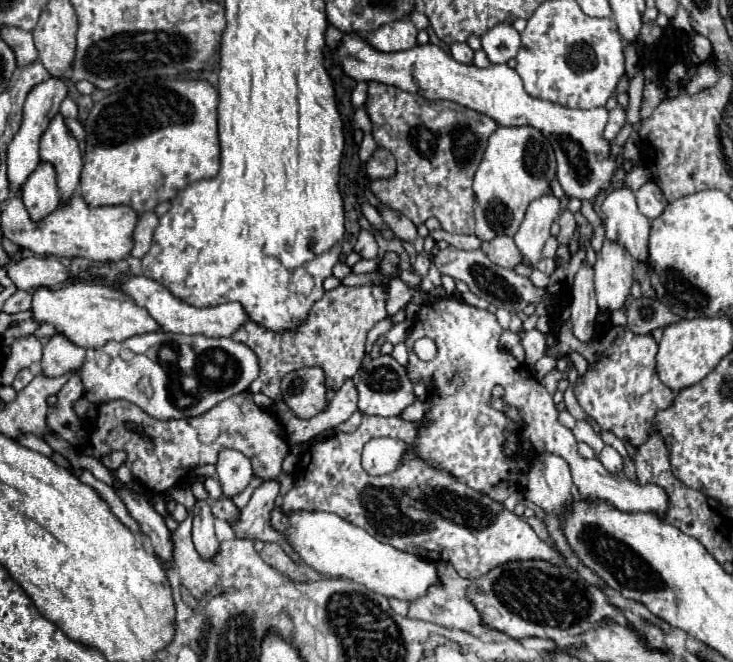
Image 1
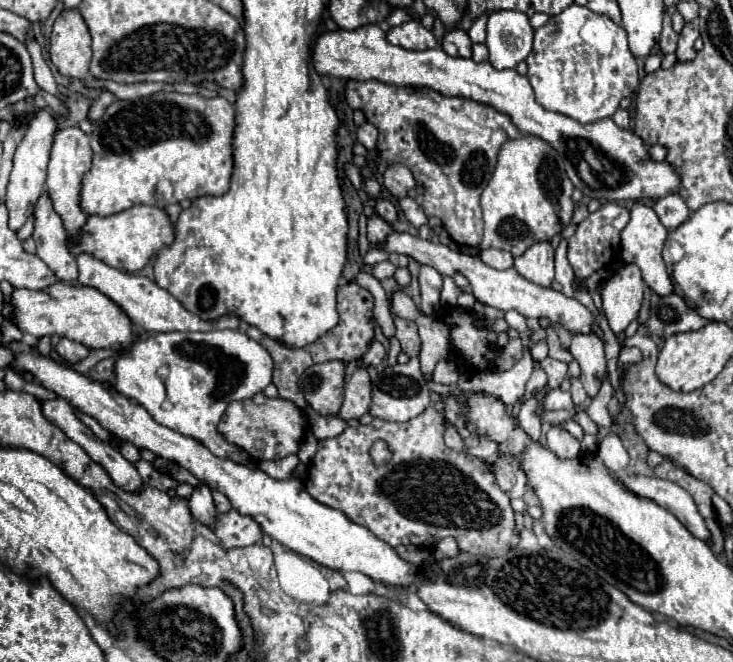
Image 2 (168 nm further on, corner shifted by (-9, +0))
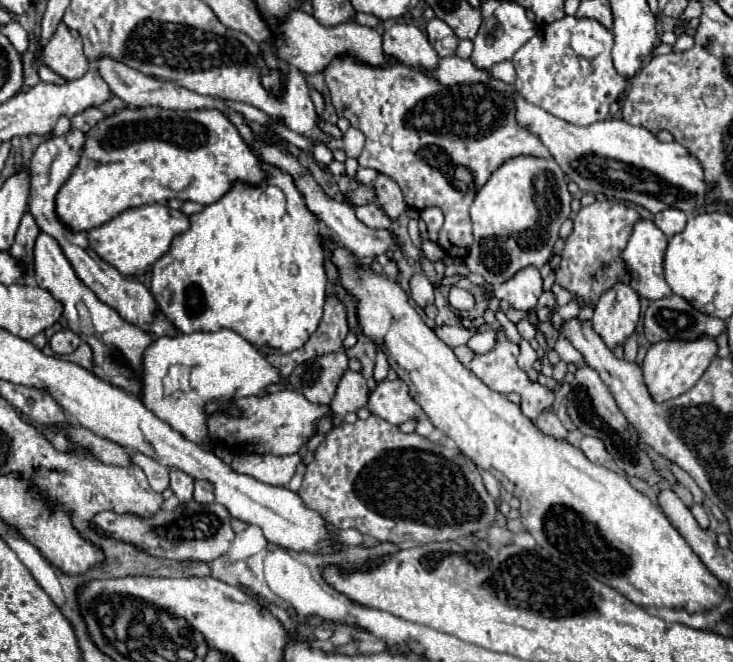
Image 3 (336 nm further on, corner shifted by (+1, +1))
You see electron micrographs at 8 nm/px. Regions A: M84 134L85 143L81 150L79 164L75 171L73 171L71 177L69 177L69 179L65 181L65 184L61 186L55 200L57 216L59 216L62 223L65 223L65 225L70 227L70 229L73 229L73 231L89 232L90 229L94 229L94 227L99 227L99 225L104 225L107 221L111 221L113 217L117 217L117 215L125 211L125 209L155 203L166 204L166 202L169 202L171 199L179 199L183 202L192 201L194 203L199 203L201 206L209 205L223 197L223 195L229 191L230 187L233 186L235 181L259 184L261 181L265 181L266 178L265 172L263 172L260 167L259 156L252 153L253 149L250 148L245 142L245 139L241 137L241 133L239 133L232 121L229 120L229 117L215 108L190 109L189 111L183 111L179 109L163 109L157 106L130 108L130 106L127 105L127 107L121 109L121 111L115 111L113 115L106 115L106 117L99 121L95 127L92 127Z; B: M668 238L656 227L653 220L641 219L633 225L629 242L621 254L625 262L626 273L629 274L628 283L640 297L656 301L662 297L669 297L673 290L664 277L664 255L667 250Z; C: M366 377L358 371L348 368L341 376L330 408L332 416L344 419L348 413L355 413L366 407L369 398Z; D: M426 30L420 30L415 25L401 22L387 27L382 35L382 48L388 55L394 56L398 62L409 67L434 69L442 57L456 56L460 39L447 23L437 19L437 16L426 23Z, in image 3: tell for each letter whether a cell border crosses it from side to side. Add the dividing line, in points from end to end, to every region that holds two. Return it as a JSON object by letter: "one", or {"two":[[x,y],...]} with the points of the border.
{"A":"one","B":"one","C":"one","D":{"two":[[425,31],[424,33],[429,44],[440,57]]}}

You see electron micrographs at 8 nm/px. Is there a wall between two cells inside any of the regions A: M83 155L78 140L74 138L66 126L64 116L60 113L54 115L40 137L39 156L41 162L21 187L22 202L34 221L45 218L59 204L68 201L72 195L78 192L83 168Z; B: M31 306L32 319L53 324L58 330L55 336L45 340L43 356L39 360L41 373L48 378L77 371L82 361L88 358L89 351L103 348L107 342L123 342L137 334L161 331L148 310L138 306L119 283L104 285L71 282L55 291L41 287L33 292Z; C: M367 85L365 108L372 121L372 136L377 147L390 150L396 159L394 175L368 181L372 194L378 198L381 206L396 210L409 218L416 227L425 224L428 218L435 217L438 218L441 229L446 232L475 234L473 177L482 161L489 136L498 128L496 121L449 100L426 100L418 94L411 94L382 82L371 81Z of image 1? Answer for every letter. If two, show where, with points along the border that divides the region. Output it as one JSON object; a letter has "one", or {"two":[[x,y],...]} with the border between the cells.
{"A":{"two":[[41,162],[48,161],[53,166],[61,202]]},"B":{"two":[[58,333],[62,333],[72,342],[83,346],[88,351]]},"C":"one"}

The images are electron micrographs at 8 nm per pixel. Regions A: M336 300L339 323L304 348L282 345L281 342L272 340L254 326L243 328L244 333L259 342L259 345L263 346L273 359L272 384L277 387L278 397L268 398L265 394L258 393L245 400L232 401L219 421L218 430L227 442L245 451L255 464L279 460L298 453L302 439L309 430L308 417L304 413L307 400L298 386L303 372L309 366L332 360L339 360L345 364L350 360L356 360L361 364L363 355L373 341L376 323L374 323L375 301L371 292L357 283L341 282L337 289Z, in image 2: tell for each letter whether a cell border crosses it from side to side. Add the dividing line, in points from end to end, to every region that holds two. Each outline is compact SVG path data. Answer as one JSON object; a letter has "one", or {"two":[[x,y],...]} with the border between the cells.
{"A":{"two":[[278,397],[290,399],[303,410]]}}

